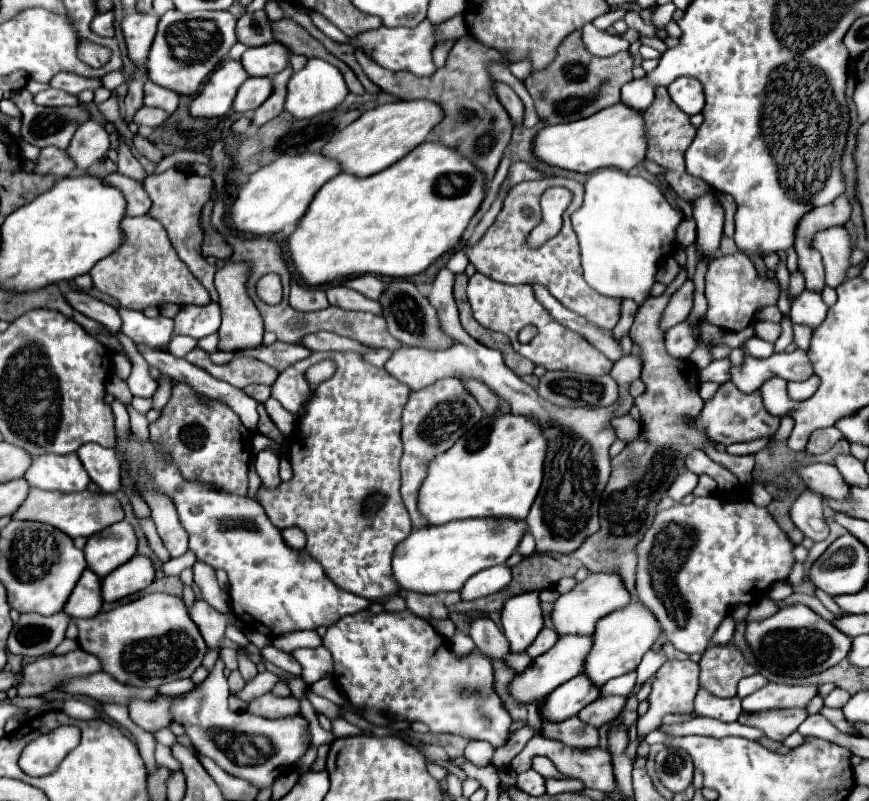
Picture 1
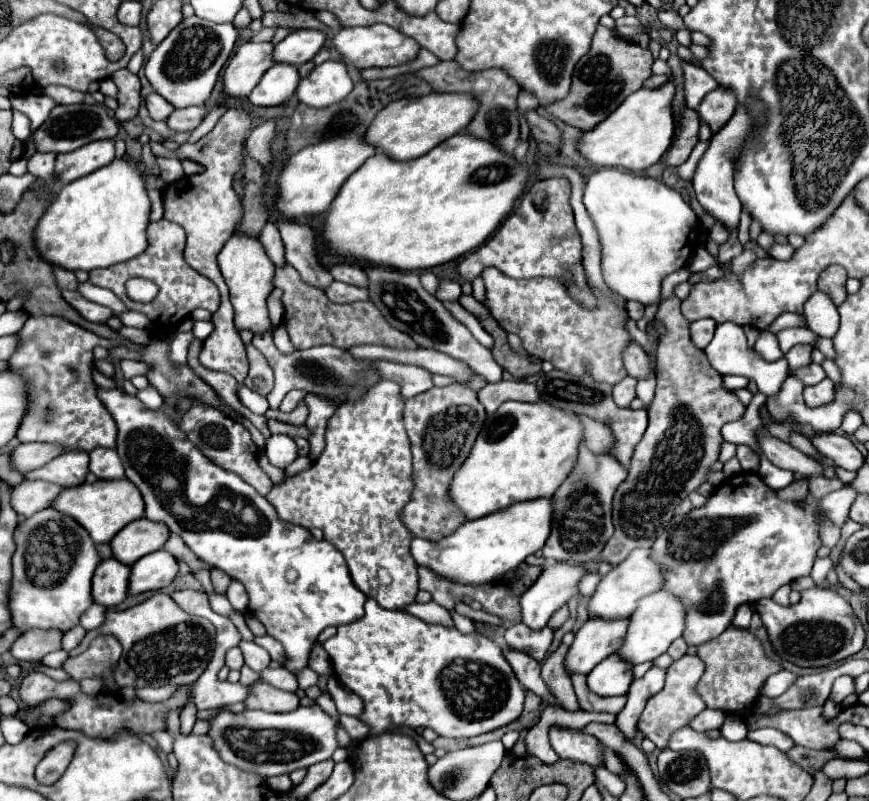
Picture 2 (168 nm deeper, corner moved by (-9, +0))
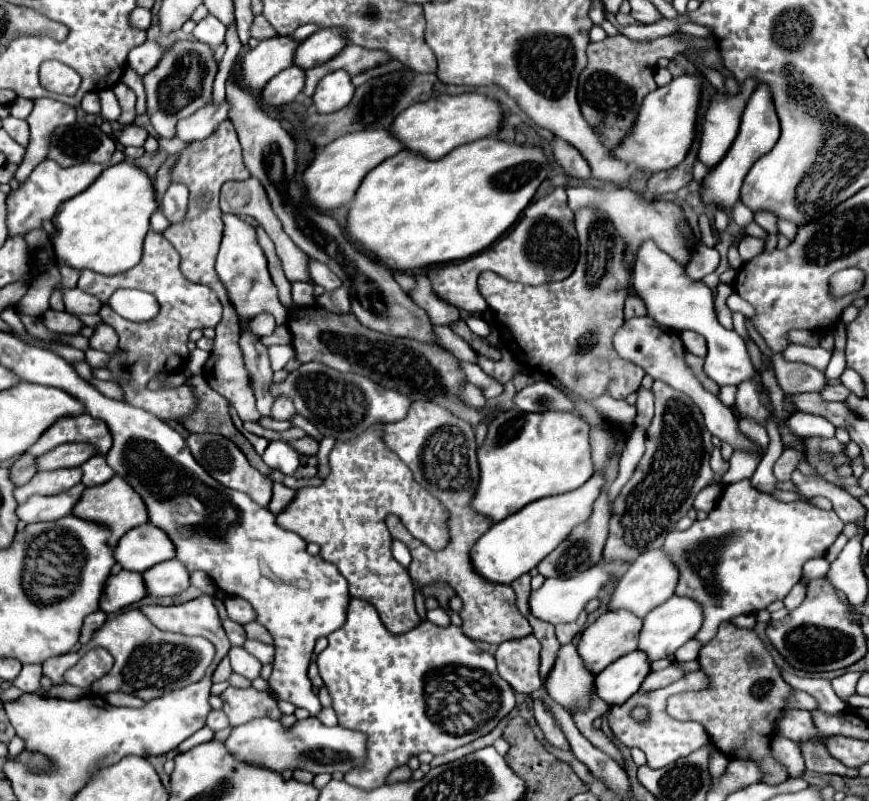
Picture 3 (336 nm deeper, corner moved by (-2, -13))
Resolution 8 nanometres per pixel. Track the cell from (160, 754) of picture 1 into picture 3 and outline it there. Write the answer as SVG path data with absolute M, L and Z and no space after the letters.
M203 727L203 729L199 729L197 733L193 733L189 739L185 739L185 741L177 747L177 753L189 751L191 747L195 747L195 745L199 745L199 743L207 743L207 741L211 741L211 739L213 739L213 731L211 731L209 727Z

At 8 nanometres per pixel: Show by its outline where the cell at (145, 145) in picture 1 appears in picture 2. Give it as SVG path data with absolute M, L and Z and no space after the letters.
M158 156L158 166L160 166L160 176L168 184L174 184L176 180L182 180L184 178L184 170L180 166L180 160L170 160L170 158Z

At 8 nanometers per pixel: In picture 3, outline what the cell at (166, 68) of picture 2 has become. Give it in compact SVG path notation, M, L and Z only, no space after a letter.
M177 41L163 53L155 69L143 77L147 93L147 115L151 117L151 125L159 137L173 137L179 119L193 115L211 101L217 69L219 63L213 57L213 49L203 41Z

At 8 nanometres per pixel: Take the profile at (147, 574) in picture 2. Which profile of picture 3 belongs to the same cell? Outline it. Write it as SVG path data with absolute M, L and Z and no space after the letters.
M169 559L165 563L153 565L141 575L147 585L147 595L151 597L177 595L189 587L189 571L177 559Z

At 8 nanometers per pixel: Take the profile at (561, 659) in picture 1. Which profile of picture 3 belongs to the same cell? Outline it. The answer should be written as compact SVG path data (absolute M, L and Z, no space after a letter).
M609 611L609 613L603 613L595 623L591 623L579 637L579 643L577 643L577 651L579 651L579 657L583 659L585 667L597 675L601 673L607 665L611 665L613 661L617 661L617 657L623 657L631 651L637 649L637 635L641 631L641 625L643 621L639 617L635 617L633 613L629 611Z

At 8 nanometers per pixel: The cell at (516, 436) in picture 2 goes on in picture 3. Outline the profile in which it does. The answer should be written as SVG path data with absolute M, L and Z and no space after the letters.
M511 409L499 413L489 423L487 437L477 449L477 461L479 485L469 505L497 523L521 511L531 501L561 495L587 483L593 475L589 425L577 413L515 413L515 409Z

